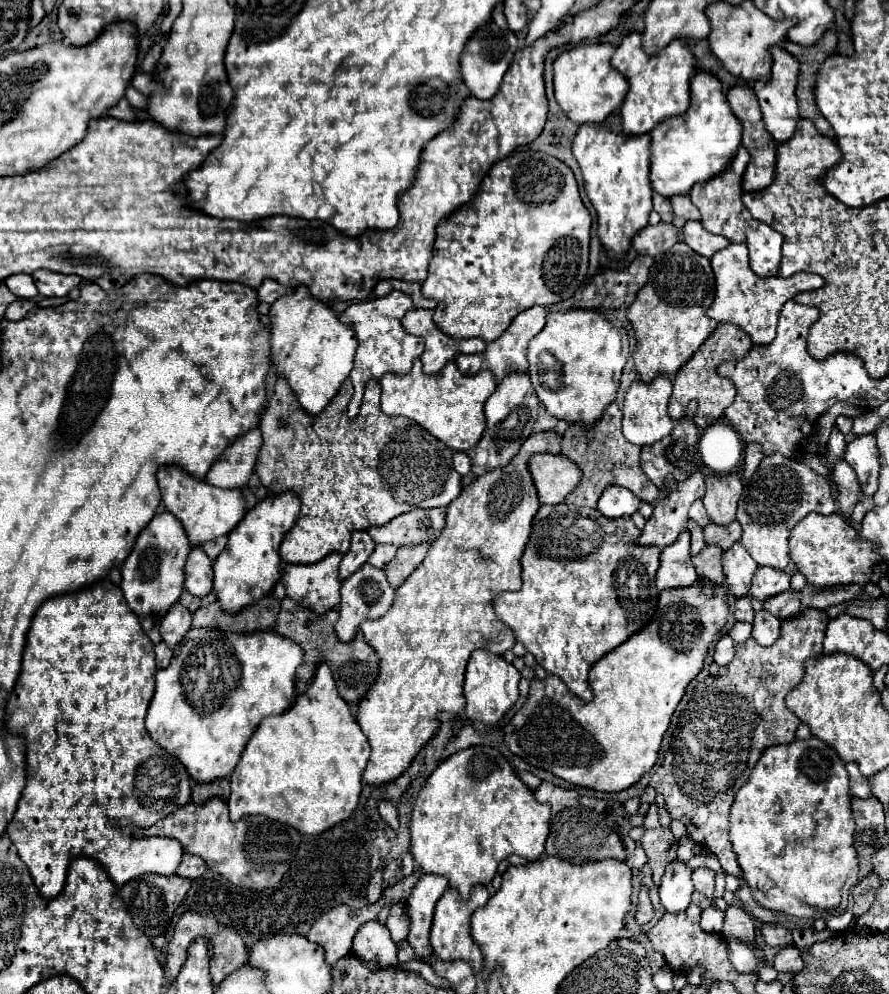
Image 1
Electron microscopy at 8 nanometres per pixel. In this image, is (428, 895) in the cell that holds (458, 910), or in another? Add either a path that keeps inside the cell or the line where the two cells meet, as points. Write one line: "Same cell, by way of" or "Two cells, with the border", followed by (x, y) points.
Two cells, with the border (434, 956), (430, 935), (435, 906), (448, 887)

